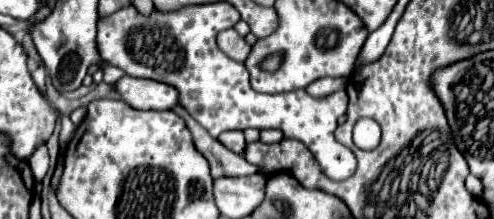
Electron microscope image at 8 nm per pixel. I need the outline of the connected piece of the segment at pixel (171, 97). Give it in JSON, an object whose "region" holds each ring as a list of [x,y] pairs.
{"region":[[[123,76],[115,88],[123,100],[137,110],[171,110],[179,104],[177,88],[157,80]]]}

